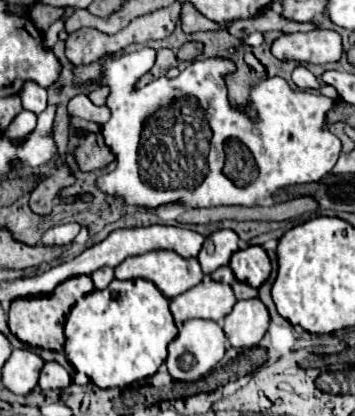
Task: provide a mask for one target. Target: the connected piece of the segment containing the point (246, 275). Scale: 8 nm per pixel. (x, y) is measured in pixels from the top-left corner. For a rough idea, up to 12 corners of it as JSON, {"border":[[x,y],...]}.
{"border":[[247,247],[231,257],[239,281],[259,289],[271,273],[263,247]]}

